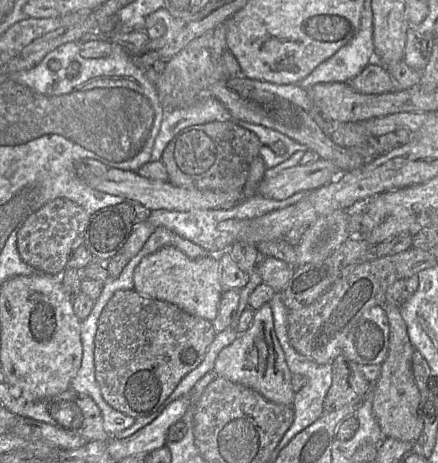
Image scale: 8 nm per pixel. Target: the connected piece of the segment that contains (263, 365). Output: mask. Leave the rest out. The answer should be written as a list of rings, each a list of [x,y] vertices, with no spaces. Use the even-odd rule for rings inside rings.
[[[269,303],[254,312],[253,322],[246,333],[238,335],[231,345],[221,350],[215,360],[213,371],[218,377],[244,385],[271,402],[293,406],[292,373],[274,330]]]

